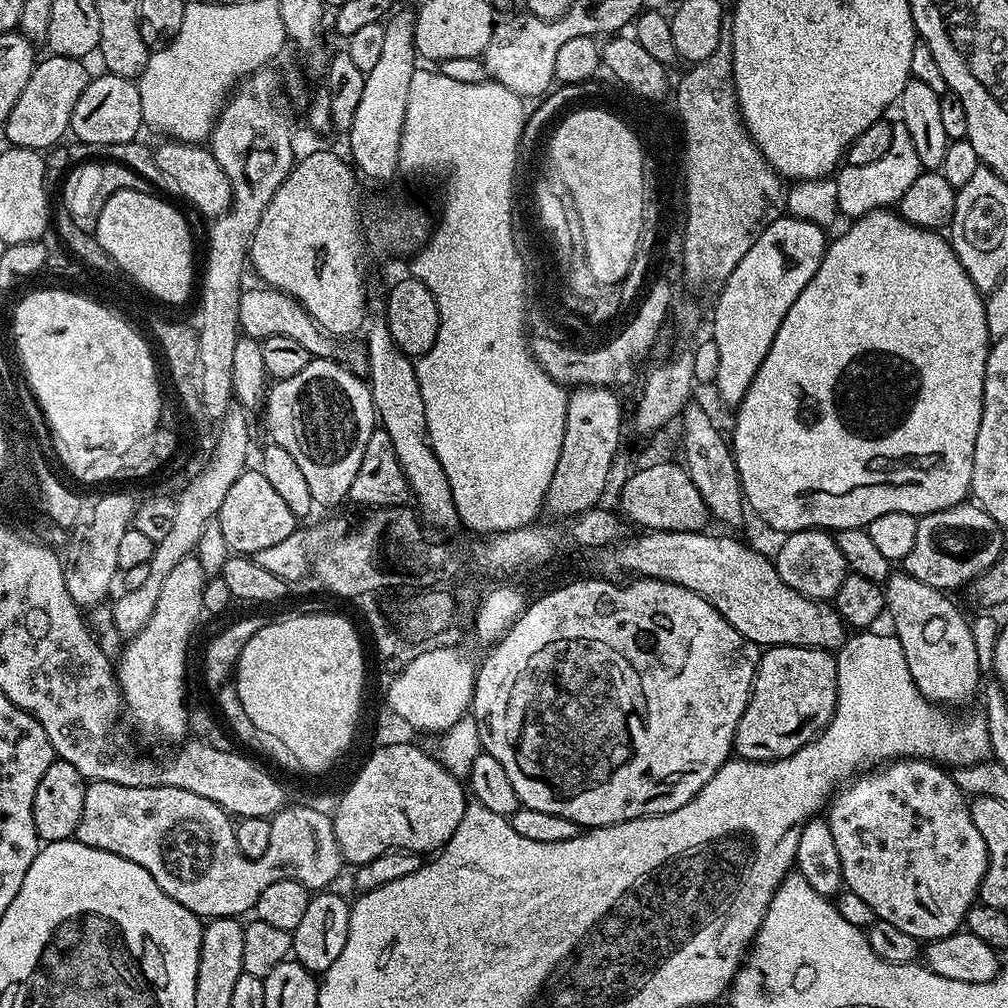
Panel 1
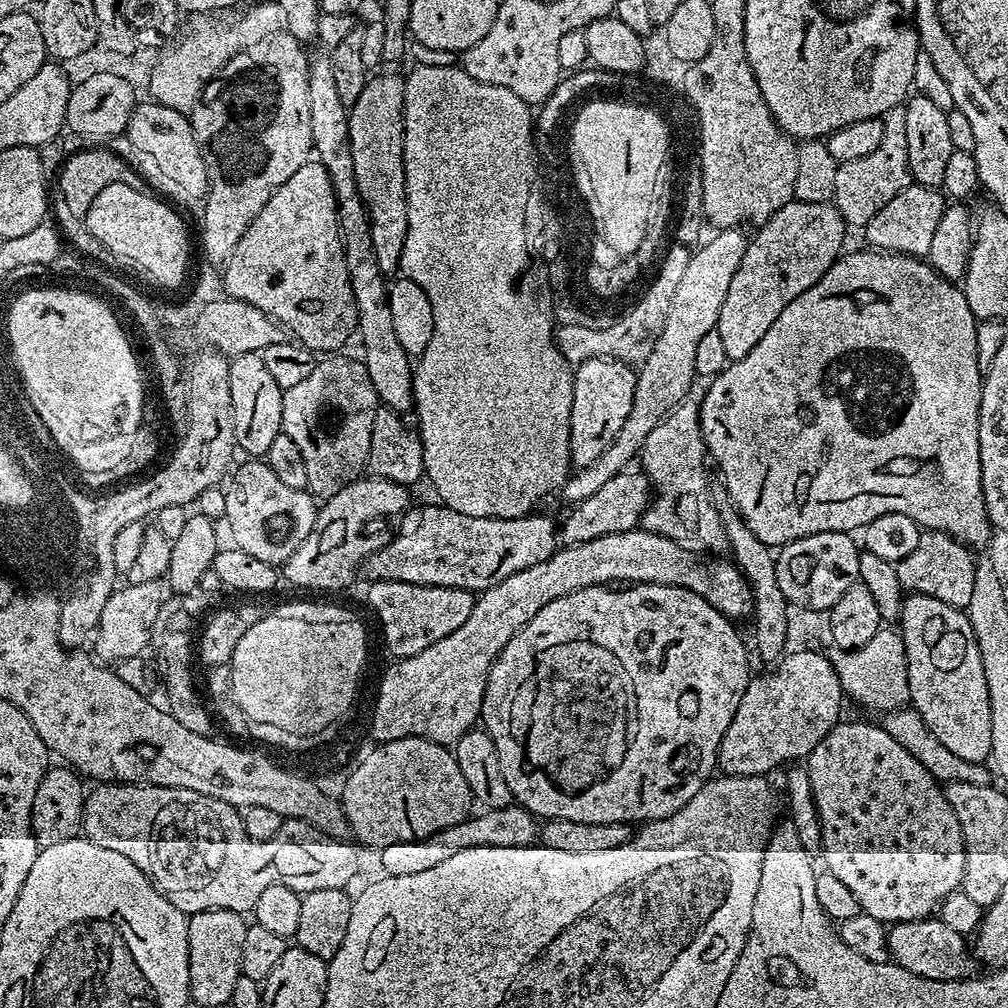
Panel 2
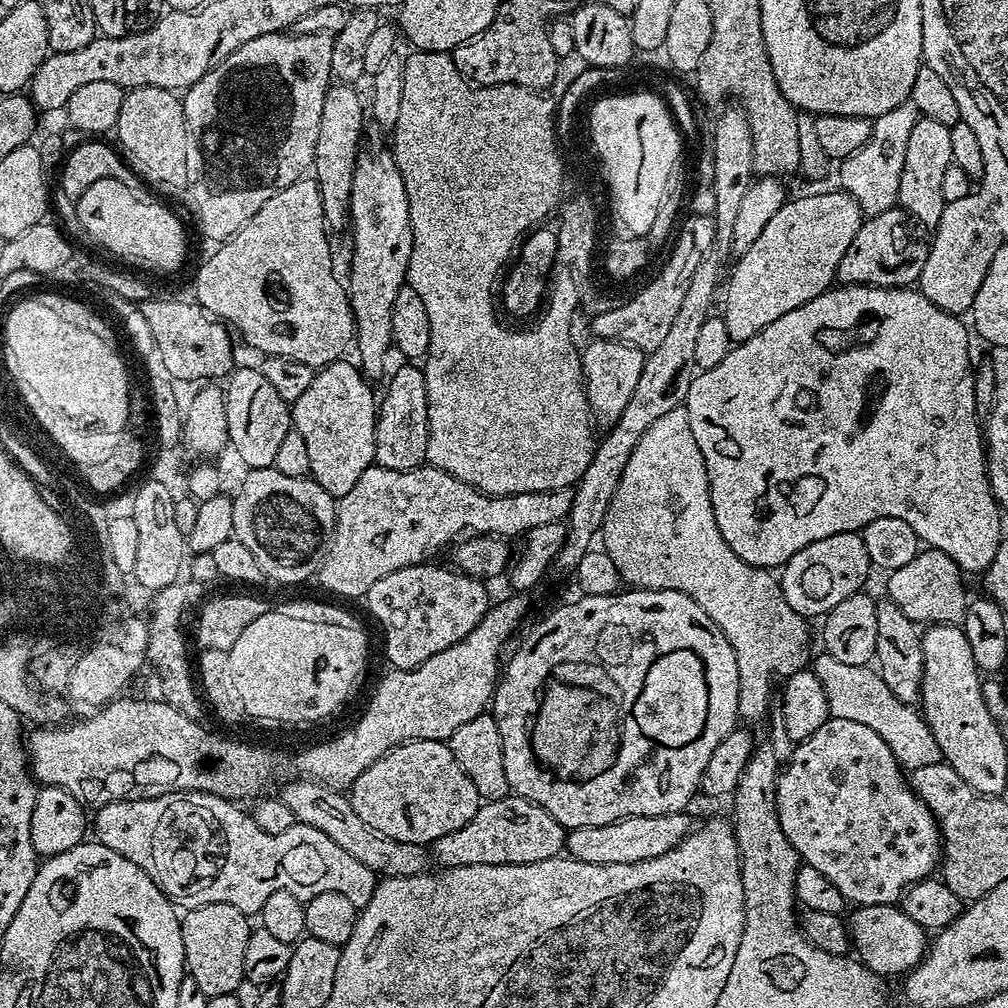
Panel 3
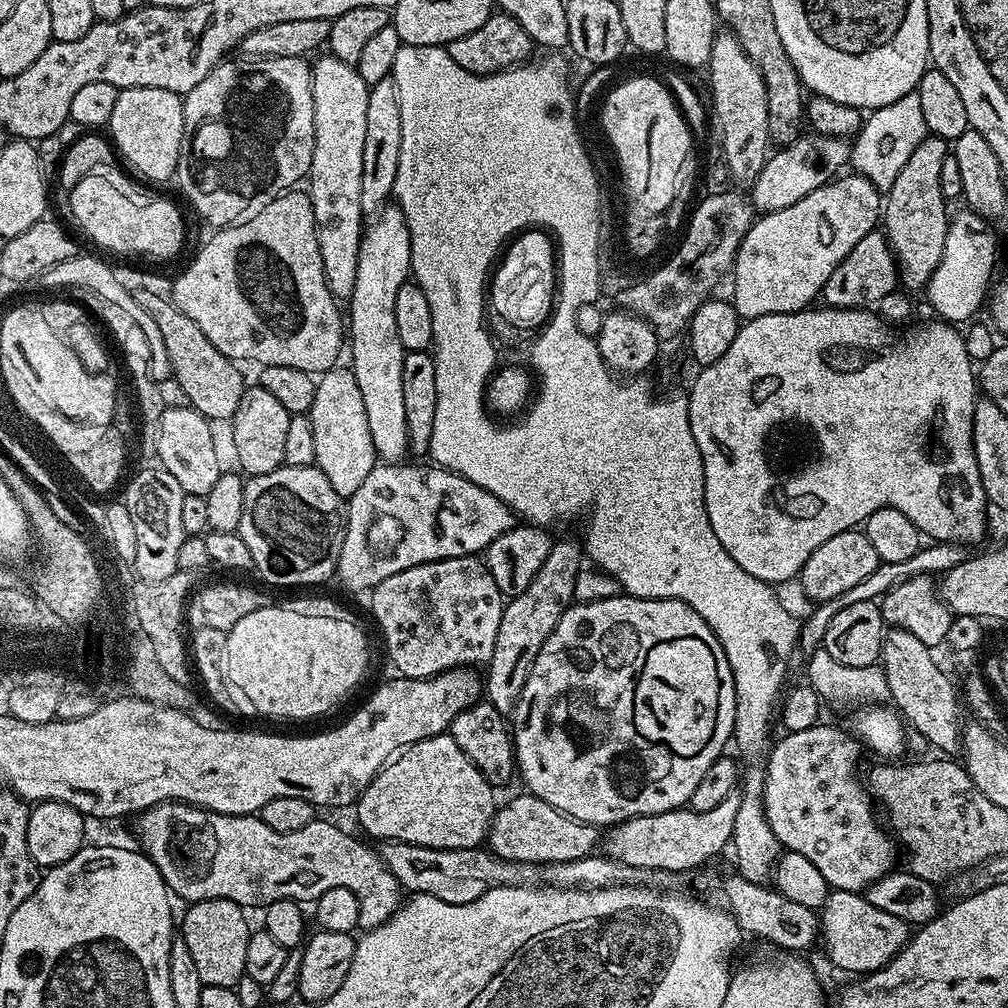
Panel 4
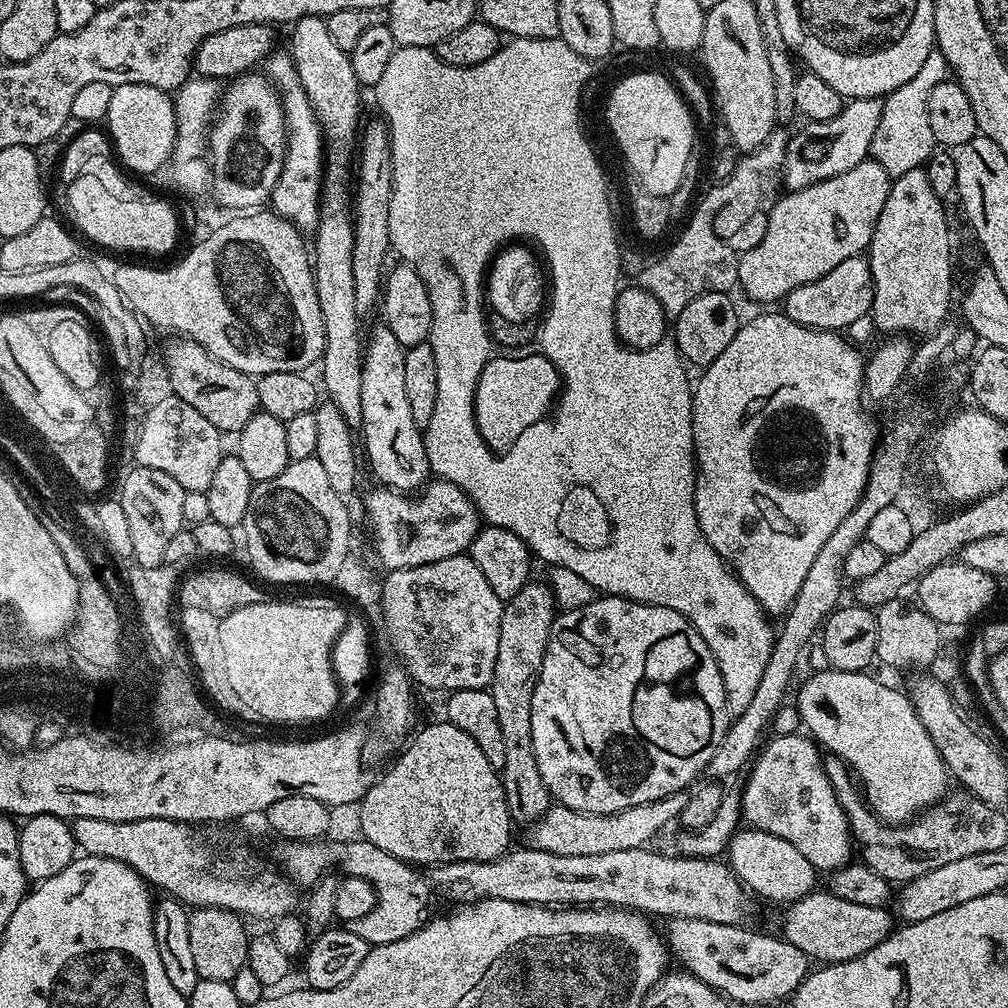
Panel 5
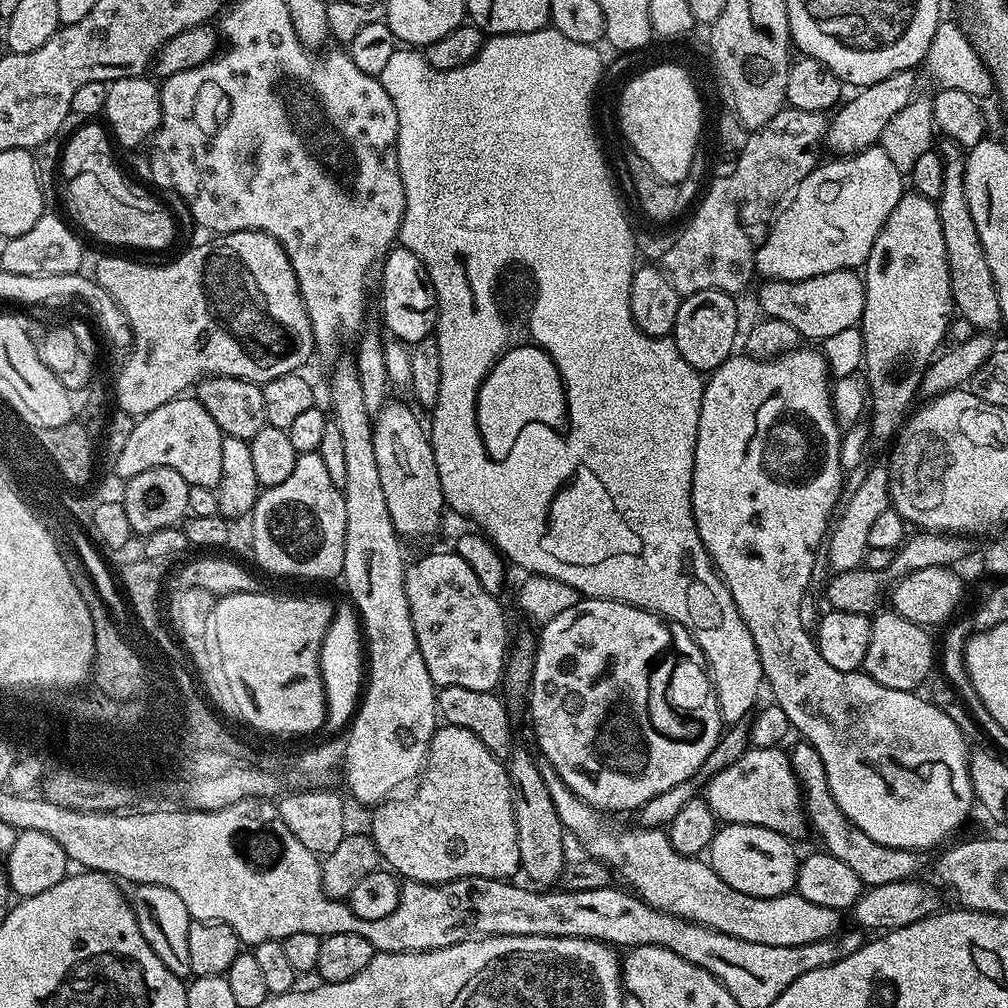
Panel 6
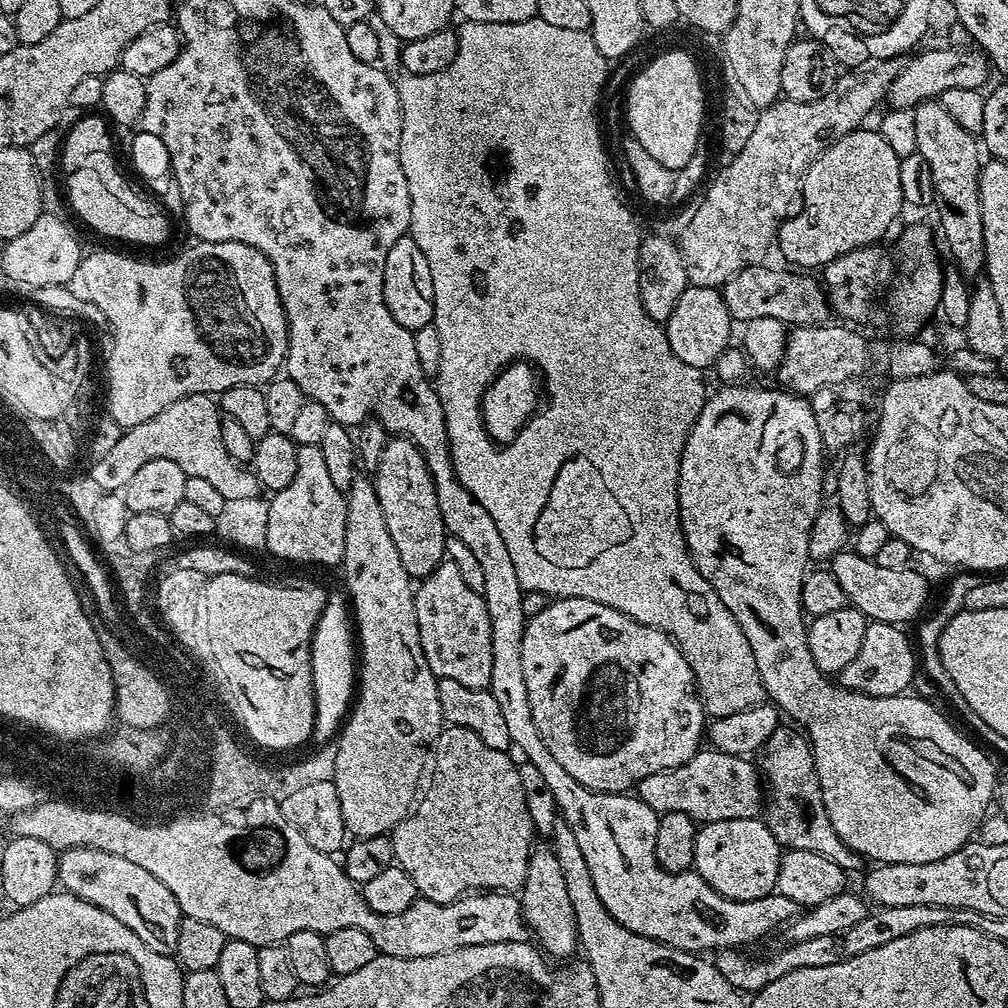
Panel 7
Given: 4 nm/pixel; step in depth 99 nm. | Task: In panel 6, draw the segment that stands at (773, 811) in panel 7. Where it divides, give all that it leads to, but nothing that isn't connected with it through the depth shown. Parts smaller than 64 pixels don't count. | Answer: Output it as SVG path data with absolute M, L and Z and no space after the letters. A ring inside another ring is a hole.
M806 742L799 743L790 748L792 769L804 794L806 819L811 831L816 831L817 838L824 843L821 844L823 851L838 858L838 862L846 862L846 866L850 866L850 870L854 870L854 874L858 874L860 881L869 888L886 886L886 882L913 879L919 873L916 871L920 868L921 853L882 846L874 842L874 838L866 838L866 834L862 834L862 830L858 830L858 826L854 826L850 818L846 818L846 814L838 810L838 802L834 802L828 789L826 766L822 758L818 758L818 750L814 750L814 746Z

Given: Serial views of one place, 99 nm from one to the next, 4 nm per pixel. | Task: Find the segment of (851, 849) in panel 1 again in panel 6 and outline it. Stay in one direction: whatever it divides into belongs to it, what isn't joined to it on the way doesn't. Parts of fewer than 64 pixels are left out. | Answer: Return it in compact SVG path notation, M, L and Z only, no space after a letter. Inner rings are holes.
M780 746L775 748L749 747L736 762L708 778L702 788L702 798L708 803L712 813L716 815L717 821L724 824L766 826L766 830L774 830L789 838L797 838L796 836L802 835L804 831L807 833L810 828L804 811L804 794L800 790L800 783L792 769L792 757Z

